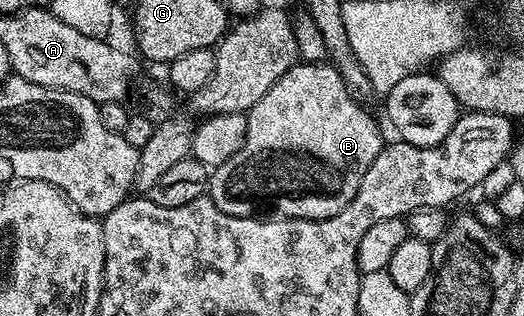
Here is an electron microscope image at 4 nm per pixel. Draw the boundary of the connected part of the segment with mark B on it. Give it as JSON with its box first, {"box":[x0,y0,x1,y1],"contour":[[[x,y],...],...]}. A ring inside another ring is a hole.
{"box":[208,62,384,219],"contour":[[[329,62],[295,63],[245,112],[244,145],[232,153],[224,165],[213,168],[208,179],[208,197],[216,209],[241,219],[267,213],[277,213],[284,219],[327,219],[340,213],[340,209],[356,197],[356,189],[360,189],[368,165],[376,161],[384,146],[377,121],[362,107],[365,106],[355,99],[342,74]]]}

